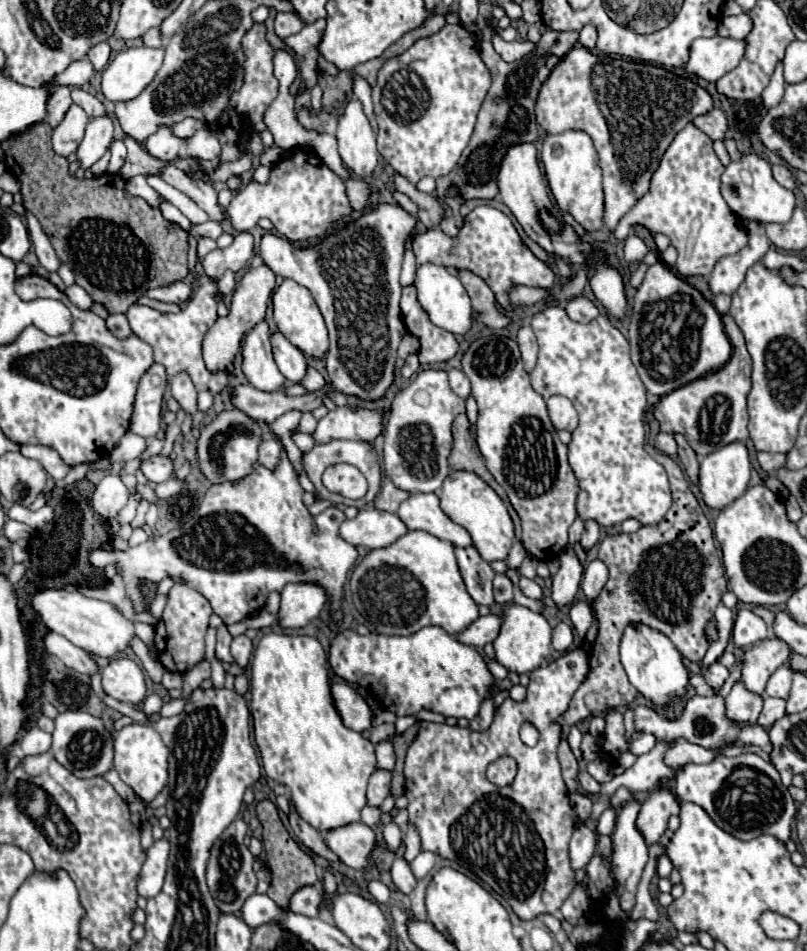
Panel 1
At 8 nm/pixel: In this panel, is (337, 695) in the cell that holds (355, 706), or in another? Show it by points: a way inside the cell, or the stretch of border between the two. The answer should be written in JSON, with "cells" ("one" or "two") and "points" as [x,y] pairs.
{"cells":"one","points":[[349,702]]}

